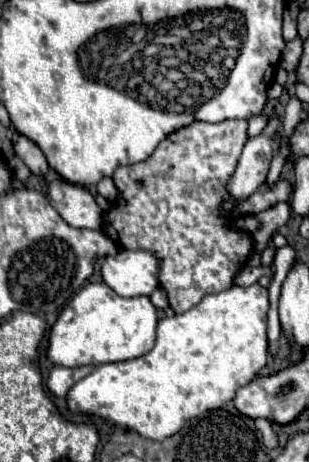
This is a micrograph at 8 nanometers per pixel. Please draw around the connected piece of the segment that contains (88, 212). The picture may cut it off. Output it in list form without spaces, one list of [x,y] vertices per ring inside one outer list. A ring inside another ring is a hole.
[[[54,180],[48,186],[48,200],[70,226],[88,230],[102,228],[104,212],[100,210],[94,196],[86,188],[80,188],[66,180]],[[56,194],[60,194],[60,198],[56,198]]]

